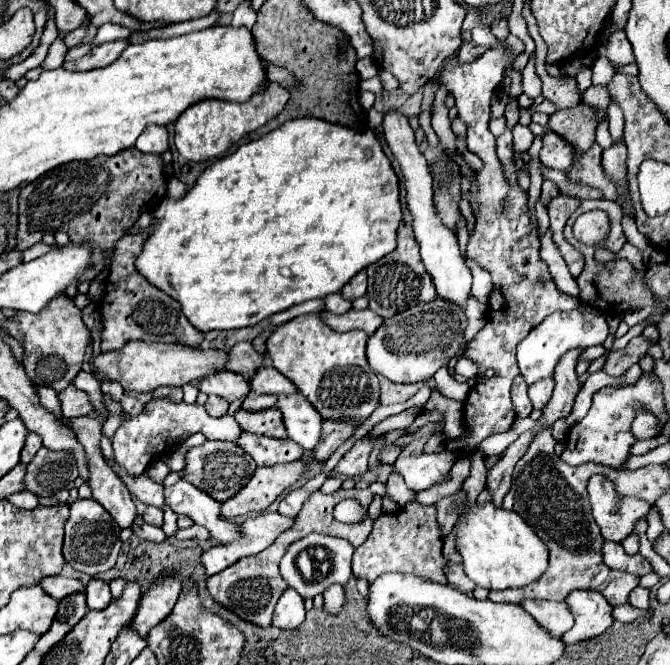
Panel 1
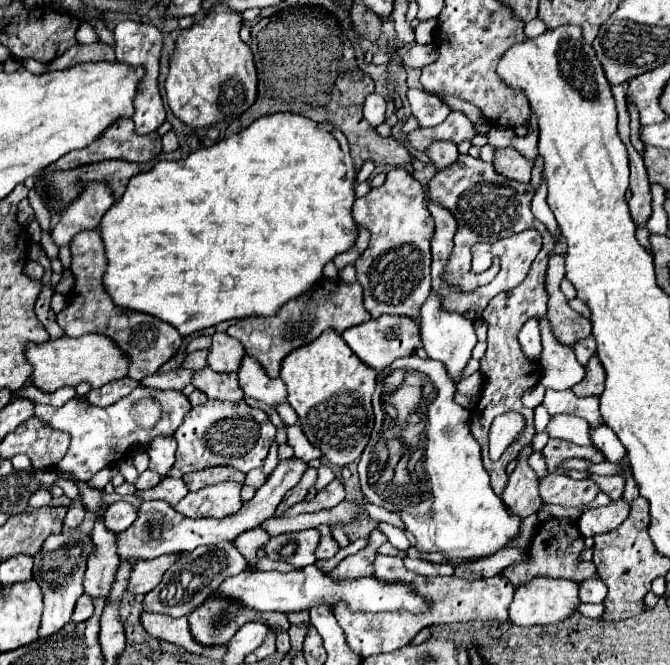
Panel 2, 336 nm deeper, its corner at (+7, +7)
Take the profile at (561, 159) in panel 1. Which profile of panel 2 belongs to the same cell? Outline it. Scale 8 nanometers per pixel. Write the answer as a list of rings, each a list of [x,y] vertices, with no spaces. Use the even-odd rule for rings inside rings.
[[[506,147],[506,149],[498,149],[496,151],[494,165],[496,165],[498,173],[504,173],[506,177],[512,177],[514,180],[529,183],[534,161],[526,159],[524,155],[520,155],[514,147]]]

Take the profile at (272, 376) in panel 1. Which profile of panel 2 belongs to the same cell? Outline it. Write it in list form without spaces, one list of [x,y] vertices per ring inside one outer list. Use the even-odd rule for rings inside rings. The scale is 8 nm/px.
[[[216,333],[212,337],[212,347],[208,355],[208,367],[218,373],[236,373],[244,359],[244,347],[240,341],[226,333]]]

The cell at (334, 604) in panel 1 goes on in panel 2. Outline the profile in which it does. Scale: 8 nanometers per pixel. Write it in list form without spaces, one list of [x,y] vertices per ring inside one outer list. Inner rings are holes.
[[[322,525],[318,531],[320,531],[320,537],[322,539],[320,539],[320,545],[316,549],[316,557],[318,559],[330,559],[330,557],[334,557],[340,551],[340,545],[332,537],[332,531],[328,529],[328,525]]]

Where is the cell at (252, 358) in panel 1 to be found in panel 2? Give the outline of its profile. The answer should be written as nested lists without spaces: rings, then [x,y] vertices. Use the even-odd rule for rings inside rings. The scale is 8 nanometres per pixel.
[[[208,349],[194,351],[194,353],[186,355],[182,367],[184,367],[184,369],[192,369],[192,371],[200,371],[200,369],[208,367]]]

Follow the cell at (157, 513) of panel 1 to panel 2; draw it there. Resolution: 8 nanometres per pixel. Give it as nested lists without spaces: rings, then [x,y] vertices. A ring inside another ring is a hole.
[[[116,501],[112,505],[108,505],[106,513],[104,513],[104,523],[108,529],[122,533],[124,529],[128,529],[136,519],[136,507],[128,501]]]

